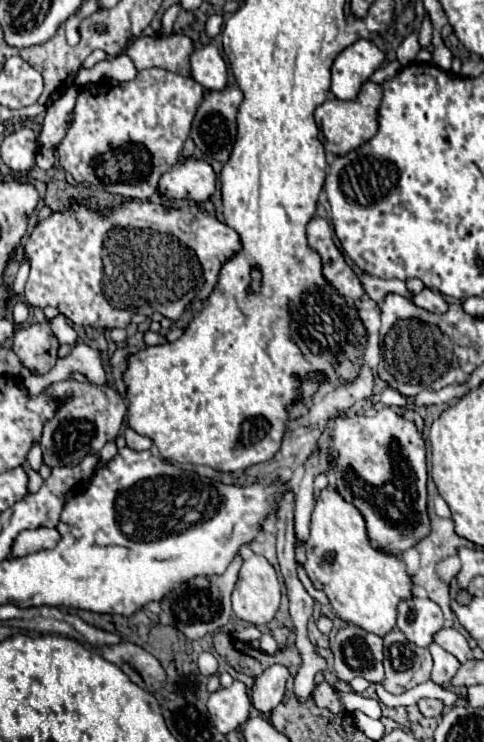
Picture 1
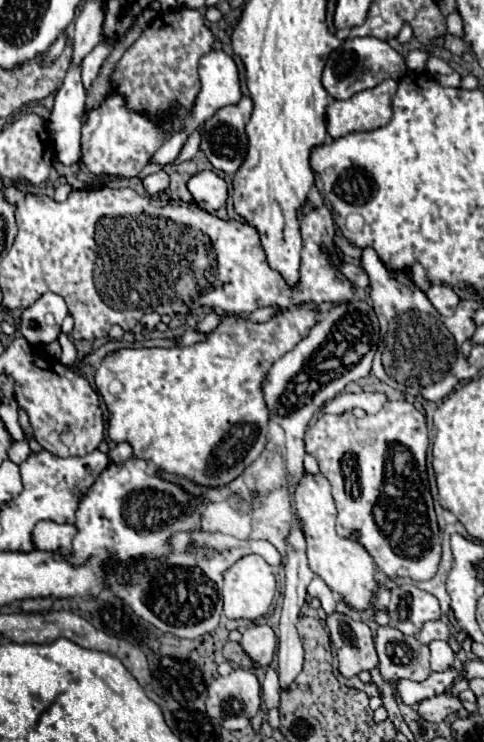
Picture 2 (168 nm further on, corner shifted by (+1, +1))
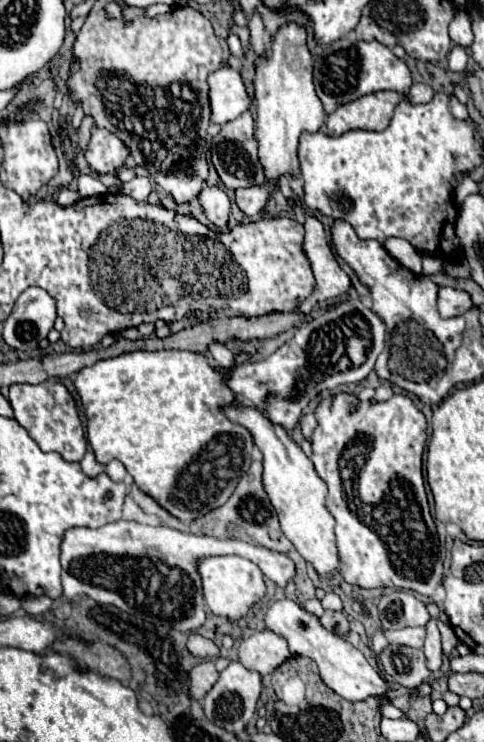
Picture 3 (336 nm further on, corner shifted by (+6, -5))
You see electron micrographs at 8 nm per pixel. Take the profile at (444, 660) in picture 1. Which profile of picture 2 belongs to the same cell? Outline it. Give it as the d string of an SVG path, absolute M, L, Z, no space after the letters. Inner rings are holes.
M433 640L429 644L429 648L431 648L431 670L443 672L443 670L447 670L447 668L453 666L455 654L453 654L453 650L451 650L451 646L447 642Z

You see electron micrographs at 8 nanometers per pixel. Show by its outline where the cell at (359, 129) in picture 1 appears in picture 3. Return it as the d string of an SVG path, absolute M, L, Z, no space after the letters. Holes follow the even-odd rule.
M372 92L354 102L348 102L328 116L326 134L340 136L356 128L384 130L390 124L392 112L400 100L400 94L396 92Z

